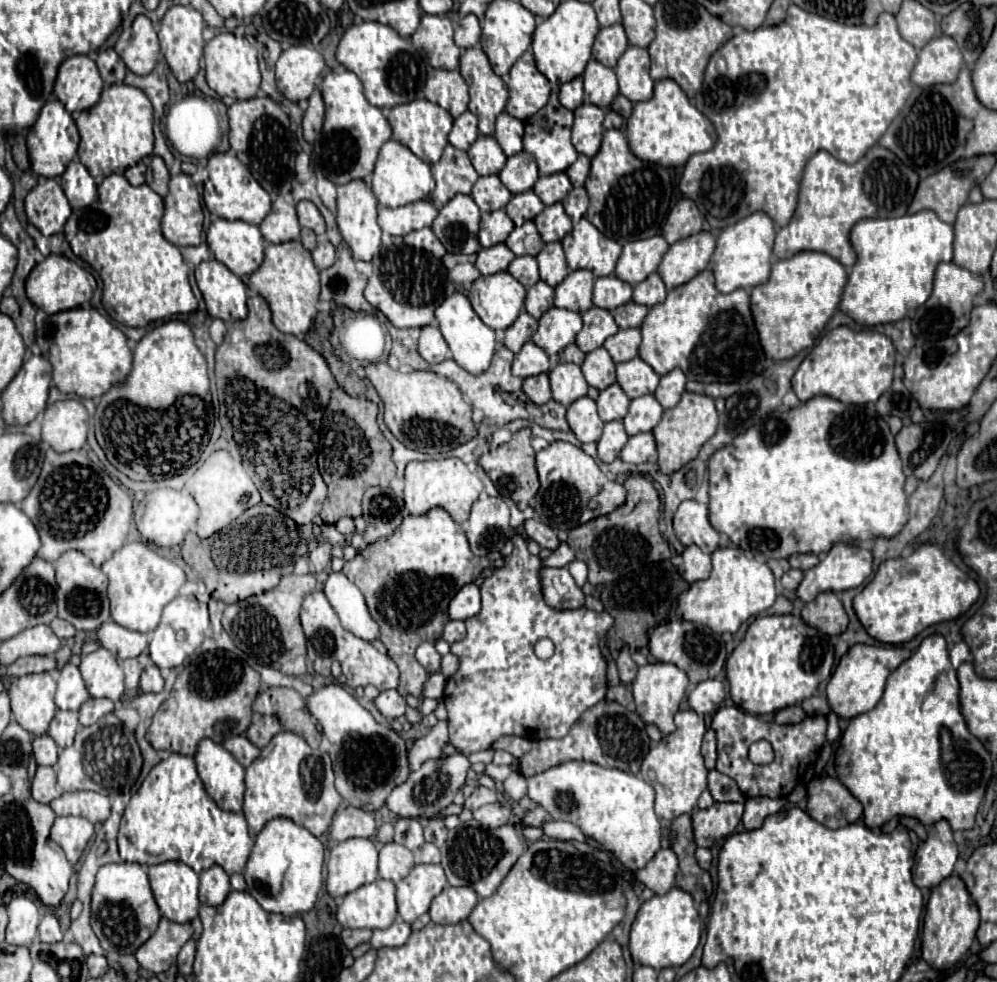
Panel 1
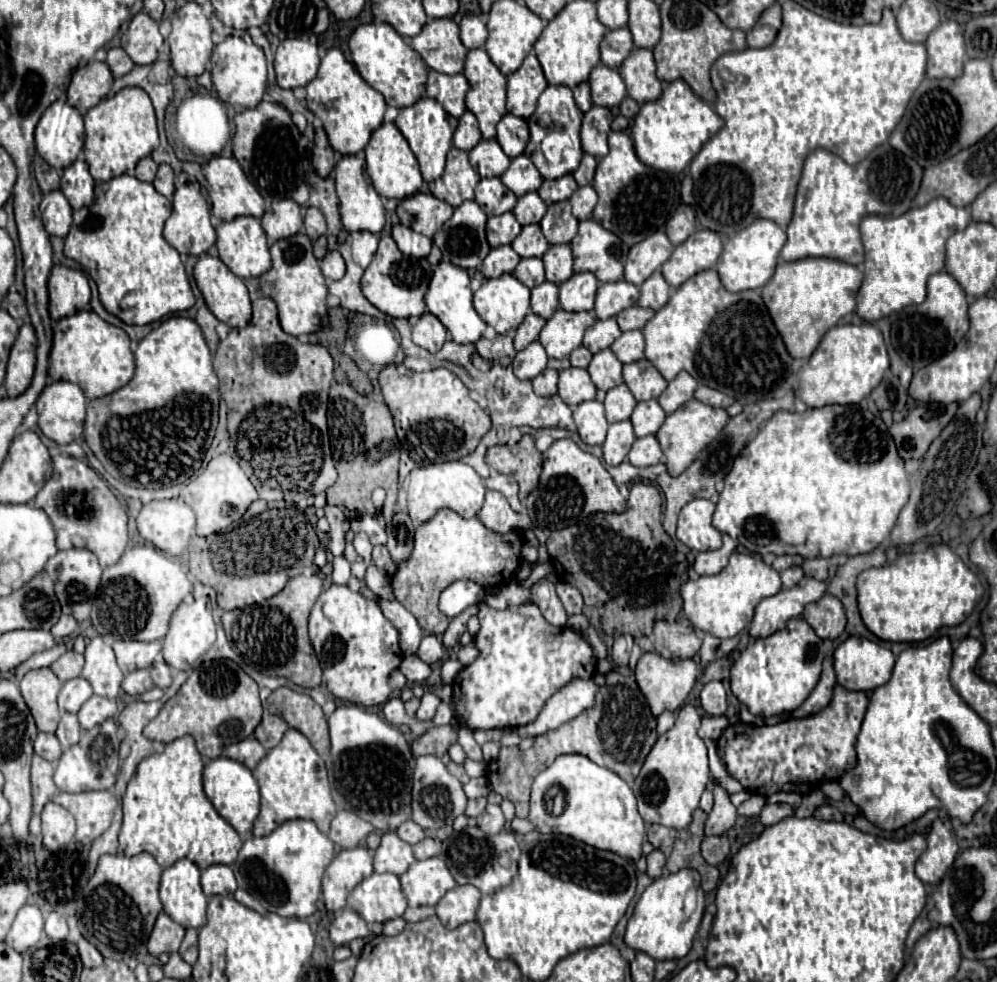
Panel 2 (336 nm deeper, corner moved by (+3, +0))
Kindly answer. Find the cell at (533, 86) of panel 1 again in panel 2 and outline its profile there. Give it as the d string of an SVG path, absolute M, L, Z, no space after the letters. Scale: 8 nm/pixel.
M531 51L523 65L507 79L507 111L511 115L529 119L537 109L539 95L547 89L543 69Z

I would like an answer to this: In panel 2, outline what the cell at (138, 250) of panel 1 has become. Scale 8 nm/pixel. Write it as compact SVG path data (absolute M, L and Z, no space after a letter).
M119 175L107 181L93 205L73 213L73 225L65 237L65 255L77 261L89 278L97 283L103 307L127 325L147 325L169 313L185 311L195 305L195 295L179 253L163 239L163 225L169 215L171 201L157 193L151 183L137 181L129 175Z

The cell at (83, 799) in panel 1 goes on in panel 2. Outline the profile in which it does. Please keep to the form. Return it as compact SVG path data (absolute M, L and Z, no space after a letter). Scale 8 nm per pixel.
M85 791L85 793L59 793L53 803L65 807L77 821L77 841L91 843L103 831L109 829L117 799L109 791Z

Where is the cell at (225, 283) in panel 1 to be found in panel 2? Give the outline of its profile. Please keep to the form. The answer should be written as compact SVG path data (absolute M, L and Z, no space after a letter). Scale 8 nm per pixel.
M203 255L199 257L197 265L195 265L195 281L199 291L205 297L205 303L209 307L209 311L223 323L227 323L229 327L245 327L249 323L251 317L251 301L249 301L249 293L245 283L227 269L227 265L219 259L219 257L211 257L211 255Z

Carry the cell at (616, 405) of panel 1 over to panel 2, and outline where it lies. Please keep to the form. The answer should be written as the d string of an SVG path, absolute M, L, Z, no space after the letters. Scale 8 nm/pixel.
M623 383L623 385L617 385L617 387L607 391L603 405L605 405L607 421L617 423L617 421L625 421L631 417L637 401L635 401L633 393L629 391L629 387Z

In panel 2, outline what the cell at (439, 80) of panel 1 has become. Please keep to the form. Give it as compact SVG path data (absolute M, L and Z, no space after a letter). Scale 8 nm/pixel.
M429 71L429 79L427 79L427 97L439 101L447 113L451 113L453 117L461 117L465 111L465 95L469 91L469 83L463 77L463 73L459 75L445 75L445 73L437 73L437 71Z

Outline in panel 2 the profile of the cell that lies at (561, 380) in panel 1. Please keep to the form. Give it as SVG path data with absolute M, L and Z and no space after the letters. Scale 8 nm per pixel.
M569 367L559 373L559 397L569 405L577 407L583 401L595 399L595 385L587 373L587 369Z

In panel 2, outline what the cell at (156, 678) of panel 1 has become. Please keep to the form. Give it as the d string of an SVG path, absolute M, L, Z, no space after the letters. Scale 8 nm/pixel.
M157 659L151 667L151 679L153 679L153 685L159 687L159 689L167 689L171 685L171 667L163 661L163 659Z

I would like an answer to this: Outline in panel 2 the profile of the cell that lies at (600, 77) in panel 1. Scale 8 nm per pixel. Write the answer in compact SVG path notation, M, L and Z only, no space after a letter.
M597 65L589 75L591 85L591 99L595 105L613 109L625 97L625 83L615 69L605 65Z

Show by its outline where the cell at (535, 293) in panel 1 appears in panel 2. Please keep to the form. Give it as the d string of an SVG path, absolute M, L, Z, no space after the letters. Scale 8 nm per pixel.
M543 281L541 285L531 289L531 311L541 315L543 319L549 319L553 311L557 311L557 297L559 297L559 285Z

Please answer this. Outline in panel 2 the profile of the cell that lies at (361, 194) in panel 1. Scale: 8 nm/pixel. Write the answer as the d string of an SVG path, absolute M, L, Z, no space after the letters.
M357 153L353 157L341 157L335 165L335 187L339 195L339 211L341 211L341 223L347 231L369 231L369 233L381 233L385 225L385 209L383 201L373 189L369 177L363 173L365 169L365 155Z

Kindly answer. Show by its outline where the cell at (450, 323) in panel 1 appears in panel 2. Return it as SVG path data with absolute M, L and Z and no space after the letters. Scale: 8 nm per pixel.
M441 261L433 273L433 279L429 283L429 291L425 295L425 303L427 303L427 311L433 313L451 333L453 341L459 345L467 345L467 343L477 343L483 337L483 331L487 329L485 321L477 315L473 301L471 301L471 287L469 287L469 275L465 269Z

